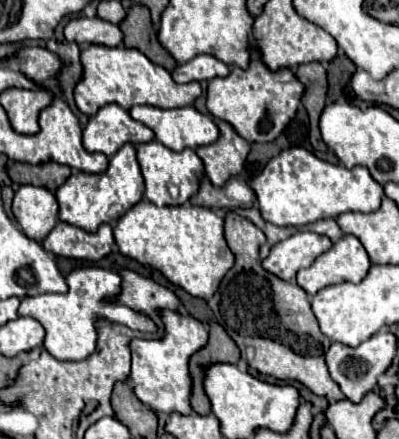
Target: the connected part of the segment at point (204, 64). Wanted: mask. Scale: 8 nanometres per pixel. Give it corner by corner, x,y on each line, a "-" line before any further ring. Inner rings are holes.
201,54
201,56
195,56
193,60
185,62
185,64
179,64
175,70
173,70
173,80
175,82
201,82
201,80
211,80
215,76
227,76
231,70
227,64
223,64
221,60
213,58
213,56
207,56
207,54

